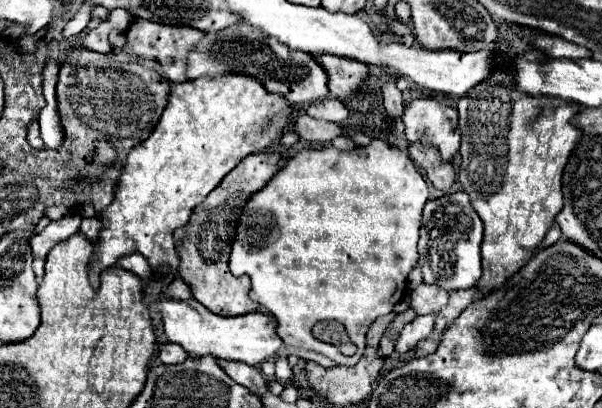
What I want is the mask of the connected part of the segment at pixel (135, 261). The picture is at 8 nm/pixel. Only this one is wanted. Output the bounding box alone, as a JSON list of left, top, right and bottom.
[117,252,154,283]

